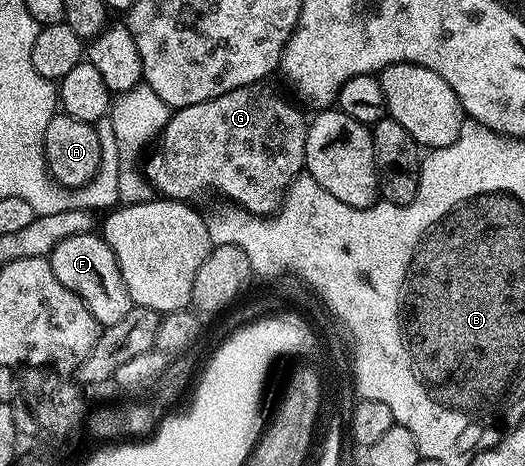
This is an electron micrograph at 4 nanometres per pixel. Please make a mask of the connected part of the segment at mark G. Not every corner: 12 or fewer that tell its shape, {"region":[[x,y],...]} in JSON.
{"region":[[257,85],[179,106],[146,175],[263,216],[306,164],[305,118]]}

